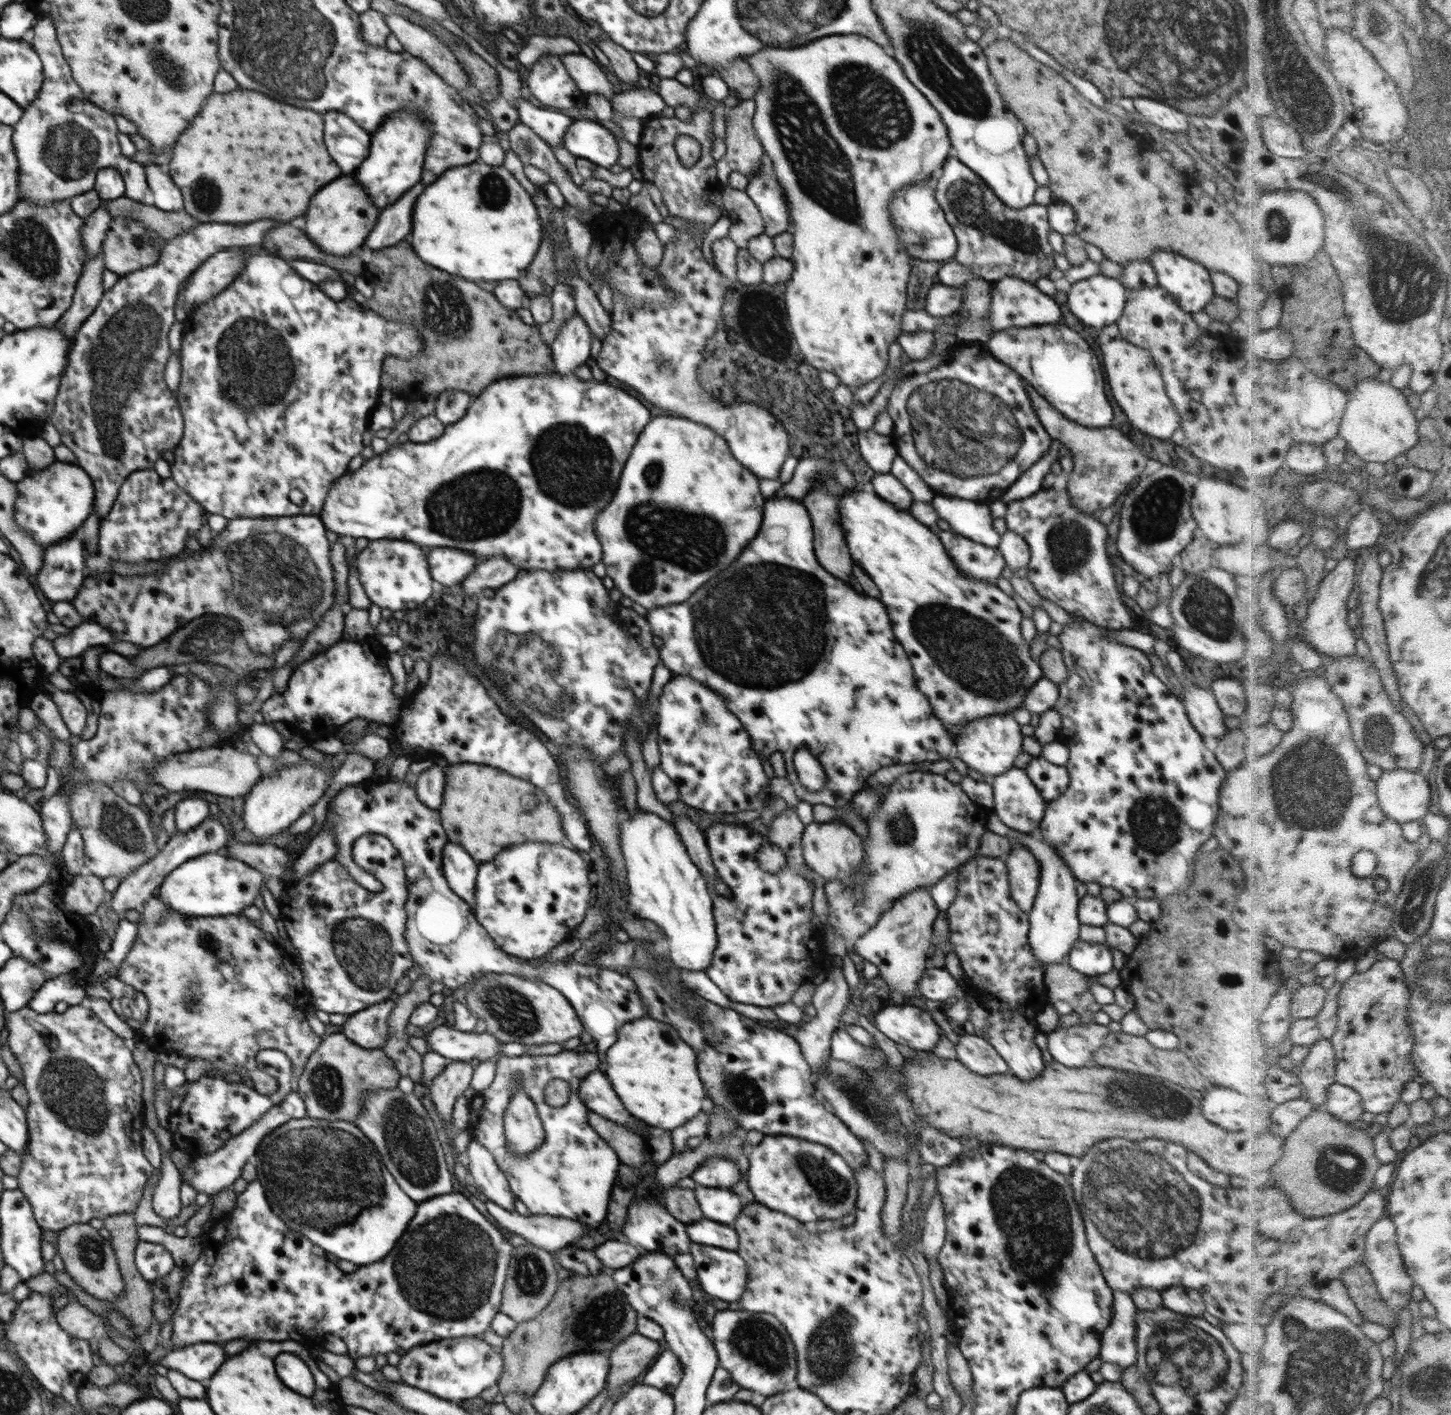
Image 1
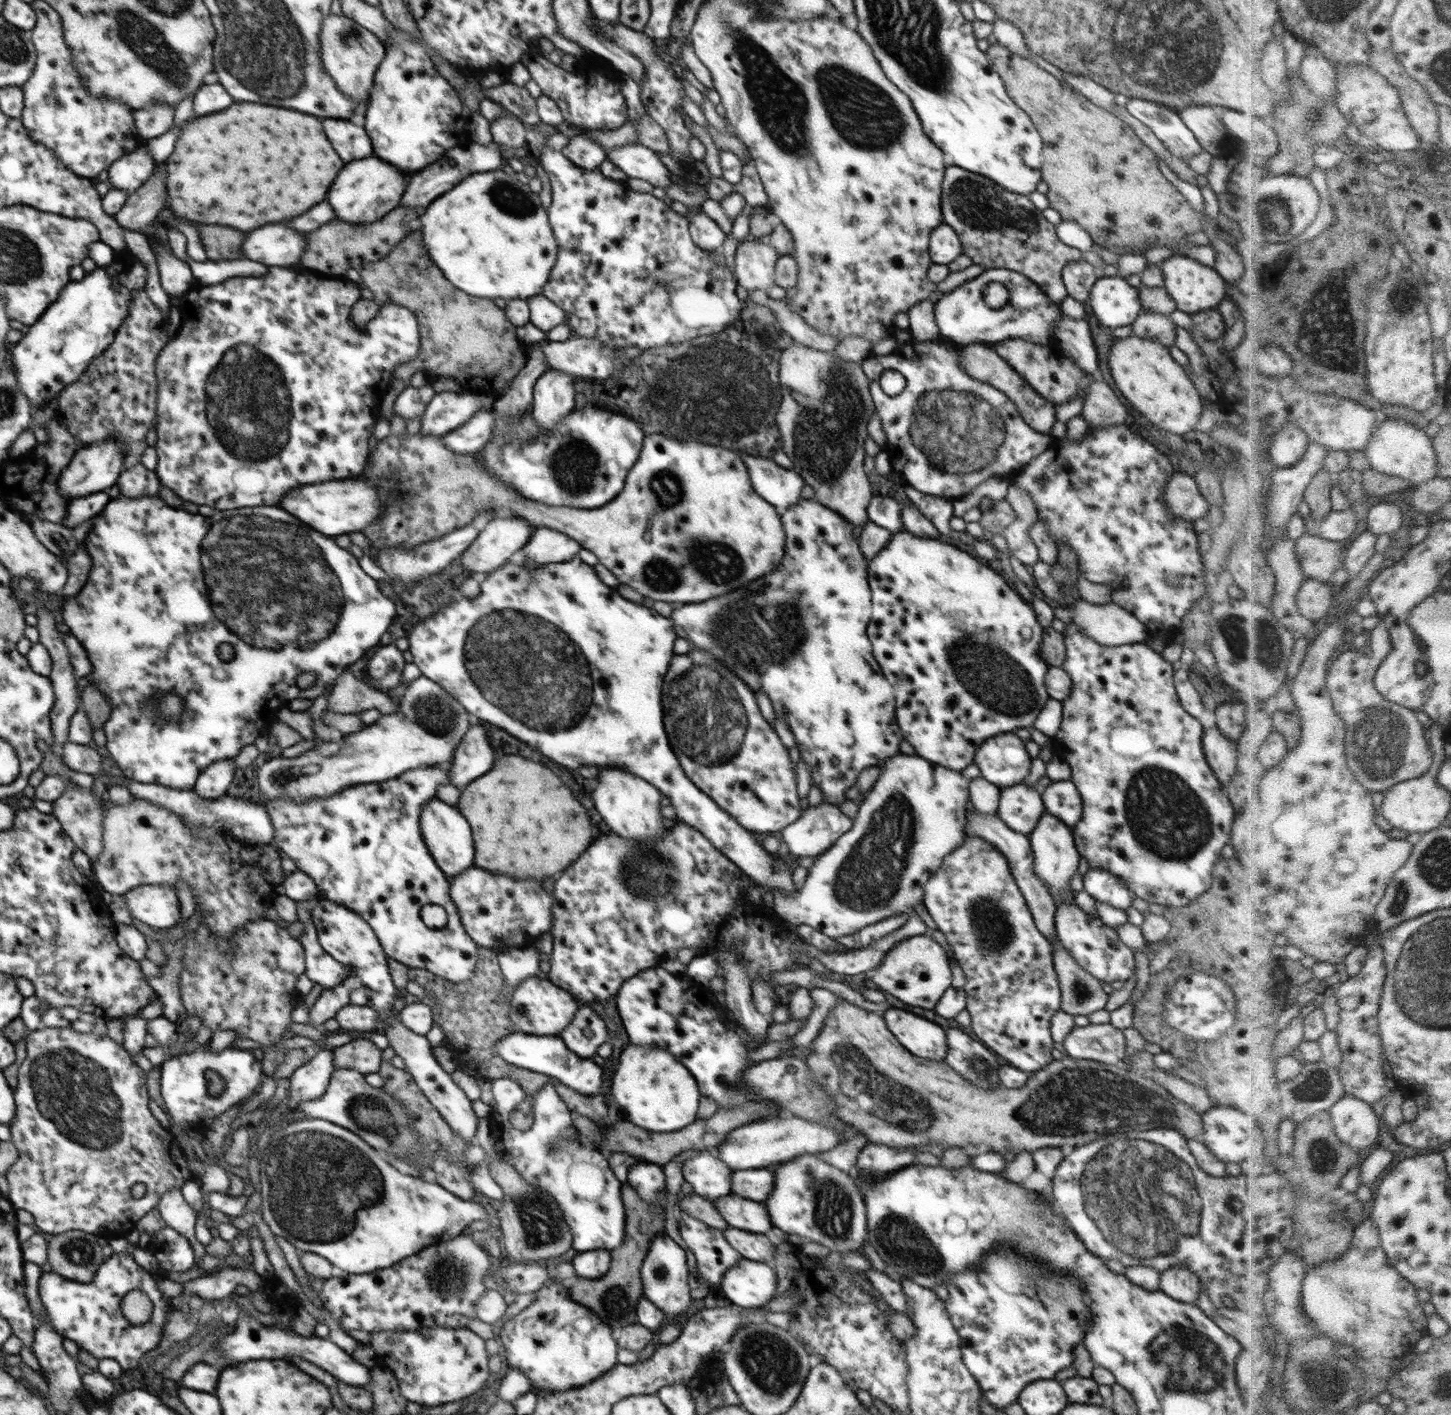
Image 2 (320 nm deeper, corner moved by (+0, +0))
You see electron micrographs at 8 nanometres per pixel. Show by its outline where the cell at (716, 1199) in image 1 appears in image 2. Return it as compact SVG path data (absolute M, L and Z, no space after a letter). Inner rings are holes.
M731 1193L717 1198L714 1204L732 1228L765 1234L773 1227L765 1203L761 1204Z

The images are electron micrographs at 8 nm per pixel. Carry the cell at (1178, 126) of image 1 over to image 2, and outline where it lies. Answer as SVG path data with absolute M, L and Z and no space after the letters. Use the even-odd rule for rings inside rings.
M1132 98L1125 105L1126 110L1154 132L1164 148L1178 159L1188 159L1200 154L1204 147L1185 122L1166 106L1156 101Z

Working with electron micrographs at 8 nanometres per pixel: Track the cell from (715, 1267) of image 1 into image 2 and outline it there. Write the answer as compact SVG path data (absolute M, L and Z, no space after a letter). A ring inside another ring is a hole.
M748 1258L729 1268L721 1280L721 1292L726 1299L742 1308L760 1308L772 1300L778 1286L776 1271L768 1263Z

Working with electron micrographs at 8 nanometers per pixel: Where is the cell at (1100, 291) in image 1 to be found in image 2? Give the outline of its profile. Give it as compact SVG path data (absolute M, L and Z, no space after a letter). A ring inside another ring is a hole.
M1099 275L1086 302L1096 318L1110 328L1132 325L1143 311L1138 289L1120 276Z

